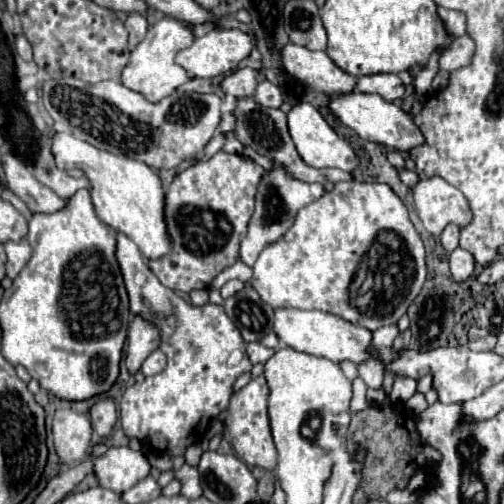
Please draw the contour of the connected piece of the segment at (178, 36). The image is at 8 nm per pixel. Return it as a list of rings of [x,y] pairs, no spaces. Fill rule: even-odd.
[[[164,17],[164,19],[156,21],[152,27],[148,27],[144,41],[138,43],[136,49],[130,53],[130,61],[122,69],[122,77],[120,77],[122,85],[146,95],[146,99],[150,99],[150,103],[158,103],[166,95],[174,93],[182,83],[188,81],[186,71],[180,65],[176,65],[176,61],[174,61],[176,53],[180,49],[190,47],[192,41],[194,41],[192,29],[186,23],[172,19],[172,17]]]

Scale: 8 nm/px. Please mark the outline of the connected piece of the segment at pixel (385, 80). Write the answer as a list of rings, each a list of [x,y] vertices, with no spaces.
[[[376,73],[364,75],[356,79],[356,91],[360,93],[376,93],[386,101],[398,101],[404,97],[404,85],[394,73]]]

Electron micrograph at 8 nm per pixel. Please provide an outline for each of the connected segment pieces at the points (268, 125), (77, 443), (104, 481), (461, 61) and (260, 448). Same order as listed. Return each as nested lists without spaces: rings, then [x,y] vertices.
[[[248,97],[248,99],[240,99],[240,101],[236,103],[234,117],[236,117],[236,137],[238,137],[238,141],[240,141],[242,145],[252,147],[256,153],[270,157],[274,163],[280,163],[280,165],[286,167],[286,171],[290,171],[290,175],[292,175],[294,179],[298,179],[298,181],[306,181],[306,183],[326,183],[326,177],[324,177],[318,169],[308,167],[308,165],[300,159],[300,155],[298,155],[294,143],[292,143],[292,139],[290,139],[290,135],[288,135],[286,115],[284,115],[280,109],[262,107],[260,103],[256,103],[256,101],[252,101],[252,99]]]
[[[56,409],[52,433],[60,461],[74,463],[80,461],[90,447],[92,425],[86,415],[80,415],[72,409]]]
[[[110,447],[104,455],[94,459],[94,475],[96,475],[98,483],[116,493],[124,493],[126,489],[130,489],[132,485],[136,485],[138,481],[148,477],[150,469],[152,467],[150,467],[148,459],[140,451],[132,451],[130,447]]]
[[[464,35],[464,37],[454,39],[450,43],[450,47],[442,51],[438,65],[444,71],[454,71],[454,69],[460,69],[460,67],[468,65],[472,55],[474,55],[474,41],[468,35]]]
[[[260,375],[256,379],[252,379],[246,387],[242,387],[230,401],[230,409],[228,415],[224,419],[224,429],[230,435],[230,443],[234,447],[234,451],[238,453],[238,457],[248,463],[250,467],[262,467],[262,469],[276,469],[278,463],[278,453],[270,435],[270,421],[268,421],[268,411],[266,411],[266,403],[268,403],[268,385],[266,385],[266,377]]]

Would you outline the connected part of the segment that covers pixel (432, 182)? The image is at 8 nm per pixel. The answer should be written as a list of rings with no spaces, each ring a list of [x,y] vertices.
[[[442,177],[420,179],[412,187],[416,213],[428,233],[440,235],[444,225],[456,223],[464,227],[470,223],[472,213],[466,197],[454,185],[446,183]]]

